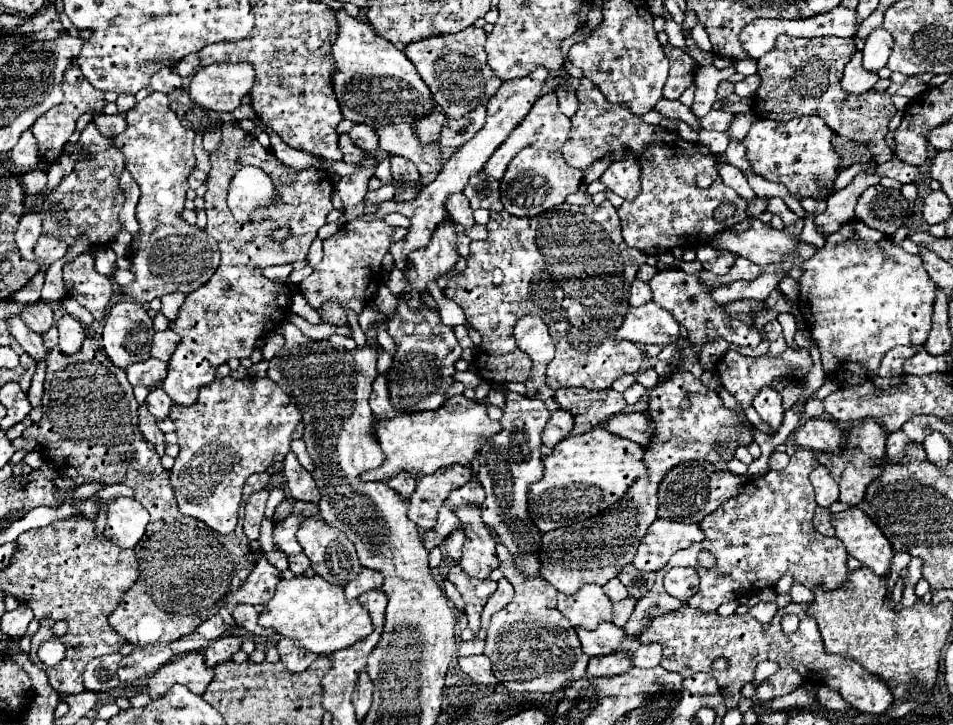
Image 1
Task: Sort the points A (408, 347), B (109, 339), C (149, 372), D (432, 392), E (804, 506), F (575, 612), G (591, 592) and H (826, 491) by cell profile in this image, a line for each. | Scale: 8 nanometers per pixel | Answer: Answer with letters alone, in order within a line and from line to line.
A D
B
C
E
F G
H

